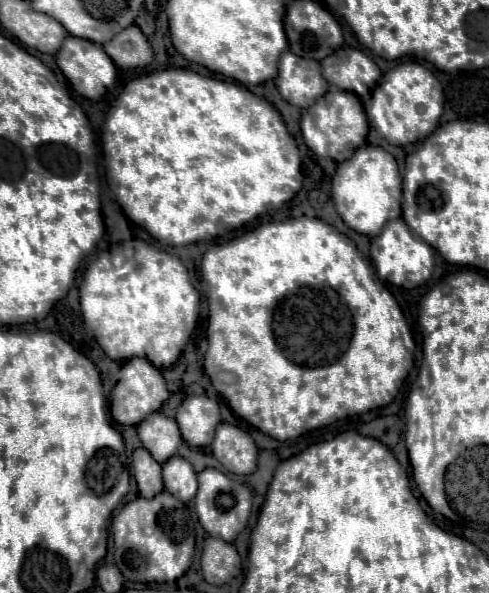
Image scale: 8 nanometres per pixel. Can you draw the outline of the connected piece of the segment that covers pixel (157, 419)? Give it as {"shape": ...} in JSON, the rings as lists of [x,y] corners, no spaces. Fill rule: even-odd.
{"shape":[[[152,413],[148,415],[138,427],[138,437],[142,445],[156,457],[156,461],[164,463],[168,457],[172,457],[182,443],[180,429],[174,419],[166,417],[164,413]]]}

